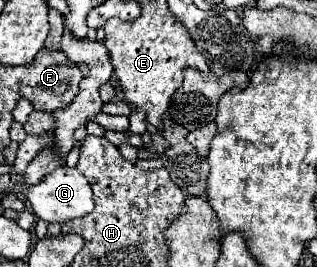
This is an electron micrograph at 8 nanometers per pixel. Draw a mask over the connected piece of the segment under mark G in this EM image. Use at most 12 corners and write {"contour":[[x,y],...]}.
{"contour":[[68,165],[28,189],[38,219],[66,223],[94,209],[92,189]]}

